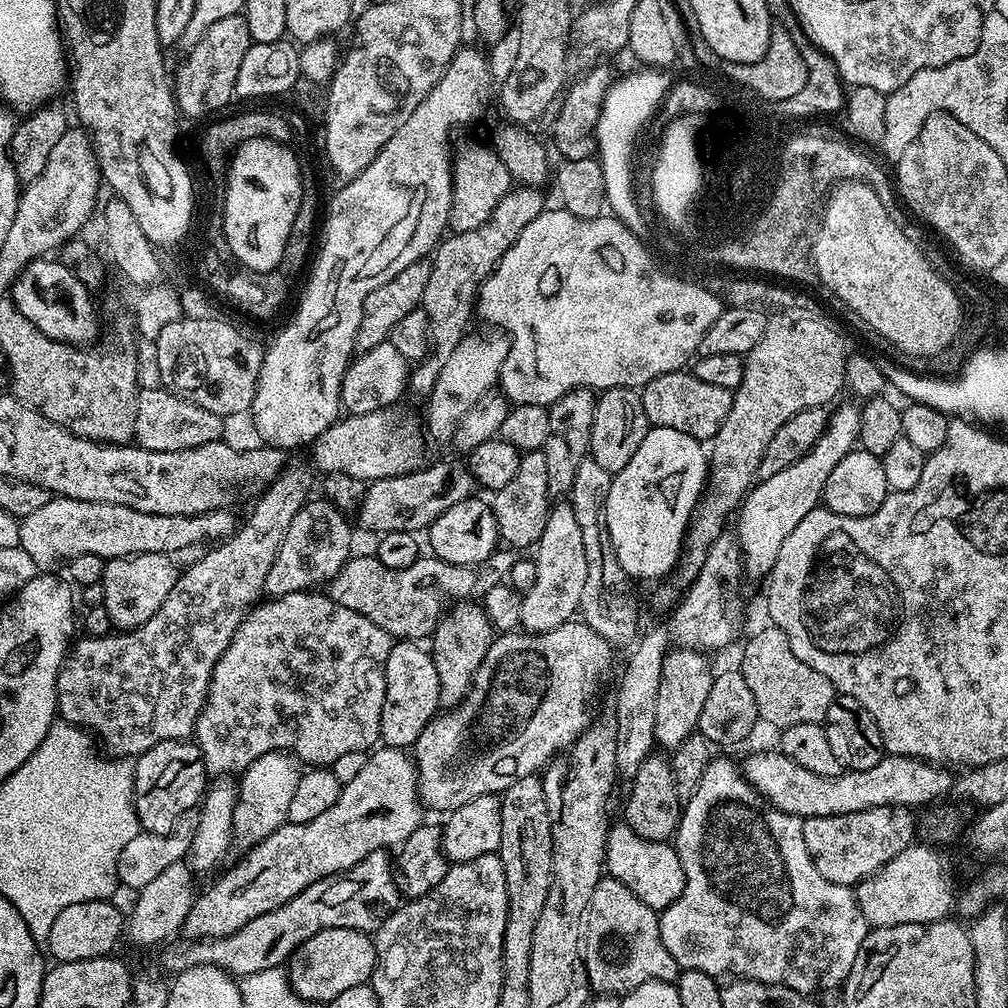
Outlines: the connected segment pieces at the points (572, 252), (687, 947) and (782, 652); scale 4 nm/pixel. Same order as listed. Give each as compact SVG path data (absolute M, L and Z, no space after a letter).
M556 206L556 209L546 210L542 214L538 214L538 218L534 218L534 222L530 222L530 226L526 226L526 230L522 230L522 234L518 234L518 238L514 242L514 246L510 246L510 250L506 250L506 254L502 254L502 258L497 262L495 268L489 276L484 279L484 285L480 287L480 294L476 301L475 311L488 324L497 324L500 329L503 330L510 337L510 343L508 346L508 353L504 359L504 365L500 368L500 378L498 381L499 391L502 393L505 400L511 402L512 404L543 404L545 406L550 406L554 402L558 402L563 398L570 390L575 388L591 388L593 390L603 390L605 388L635 388L637 390L643 388L646 382L650 382L654 378L658 378L662 374L670 374L671 372L681 371L689 363L688 356L695 357L700 351L700 343L702 338L706 334L706 330L710 330L710 326L714 326L714 322L720 316L722 311L722 300L721 297L710 294L709 292L700 292L700 288L692 288L689 284L682 284L681 279L677 274L673 274L671 271L663 272L658 265L652 261L652 256L650 253L649 245L636 236L632 232L631 227L628 227L621 220L617 220L615 216L611 214L601 214L598 216L575 216L569 212L565 212L563 207Z
M719 758L710 760L693 796L683 805L680 825L677 826L674 837L674 847L682 862L682 870L686 874L686 886L680 897L669 908L659 913L660 933L662 946L670 950L670 958L674 958L674 962L678 962L682 970L698 970L717 978L729 976L757 980L763 984L781 984L790 990L805 994L817 994L816 992L824 992L827 988L839 989L848 979L854 966L854 958L858 958L858 950L862 950L862 942L870 931L866 918L862 918L862 910L856 901L855 891L847 884L835 884L822 878L822 874L818 874L818 866L814 866L810 850L806 850L804 820L794 814L786 814L770 804L767 798L744 777L741 765L737 761L735 764L732 760L719 760Z
M767 626L756 632L744 644L744 653L740 656L738 671L750 685L754 694L754 702L758 702L758 714L766 725L773 724L776 730L790 726L798 726L802 722L821 723L827 717L833 700L838 693L836 687L818 670L806 666L794 650L790 650L790 642L786 634L775 626Z

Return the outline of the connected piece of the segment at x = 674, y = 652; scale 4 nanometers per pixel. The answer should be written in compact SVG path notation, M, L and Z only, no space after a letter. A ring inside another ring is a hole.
M676 646L669 650L662 662L662 678L658 682L658 703L654 713L654 734L661 749L675 750L699 729L702 706L710 695L714 675L714 669L700 652L703 651Z

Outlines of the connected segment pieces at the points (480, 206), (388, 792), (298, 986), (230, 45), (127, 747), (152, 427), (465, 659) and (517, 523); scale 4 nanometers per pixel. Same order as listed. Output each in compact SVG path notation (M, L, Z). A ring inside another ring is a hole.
M487 143L460 144L454 148L452 158L452 205L448 215L448 228L452 232L474 230L494 214L494 206L513 187L510 170L502 166L502 158Z
M377 747L368 756L361 772L349 784L341 787L338 802L334 802L330 810L318 814L318 818L310 822L283 824L265 840L251 845L245 851L248 853L225 876L218 877L201 896L199 893L186 914L183 935L186 934L188 940L217 940L223 936L233 936L238 930L242 930L242 926L246 926L246 922L258 918L258 914L278 910L282 902L290 902L290 898L302 894L306 886L314 886L314 882L327 876L338 876L370 854L392 850L403 844L406 838L410 838L410 834L414 834L414 830L418 830L422 822L420 791L416 789L417 775L413 757L405 749Z
M327 928L314 934L314 938L306 938L302 946L292 951L286 961L286 975L292 983L292 989L304 1000L327 1002L338 998L338 994L343 994L345 990L369 983L375 965L376 946L368 932L359 932L357 928Z
M243 15L223 18L222 21L210 26L201 40L192 48L187 49L186 57L180 64L180 69L174 72L174 95L176 107L181 113L188 116L208 116L219 108L228 104L228 99L233 99L236 91L238 69L242 67L242 58L246 58L246 50L253 44L250 38L250 26L246 26Z
M285 463L280 475L263 489L264 497L253 506L248 521L245 524L243 521L227 540L209 547L201 560L181 571L174 590L170 590L166 602L158 606L150 622L115 634L77 639L69 647L58 674L56 710L59 719L97 737L100 735L104 739L103 751L112 758L135 758L150 750L150 746L158 746L158 742L189 739L195 733L214 666L250 607L261 599L266 574L270 574L270 566L274 566L274 558L278 558L278 546L282 546L282 538L286 538L290 518L294 518L301 504L309 499L312 476L311 463Z
M155 386L141 395L136 409L136 435L139 447L173 452L179 448L197 448L221 439L225 434L225 417L214 414L214 410L202 410L194 402L182 399L163 386Z
M453 603L441 616L430 637L432 661L438 670L441 709L455 708L463 700L482 658L486 658L486 650L490 650L493 639L493 626L479 603Z
M543 451L526 452L521 455L518 462L518 472L506 486L495 489L491 497L492 513L498 526L500 540L509 549L531 549L542 538L542 532L546 529L546 522L550 509L550 474L546 470L546 458Z

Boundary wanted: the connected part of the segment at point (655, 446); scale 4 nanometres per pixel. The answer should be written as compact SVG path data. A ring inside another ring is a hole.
M649 427L646 438L642 438L642 446L638 446L634 458L613 475L610 494L604 497L604 527L610 534L614 554L628 576L637 581L656 580L675 569L688 522L700 500L700 493L704 491L709 471L710 460L701 441L690 434L682 434L682 430Z

